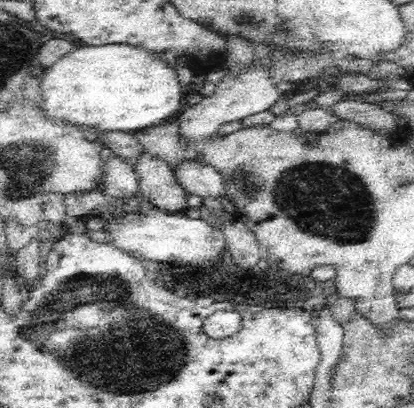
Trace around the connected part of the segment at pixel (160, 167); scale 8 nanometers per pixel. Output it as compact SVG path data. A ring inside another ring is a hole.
M146 152L137 158L135 170L145 198L162 211L184 213L188 193L178 183L172 165Z

